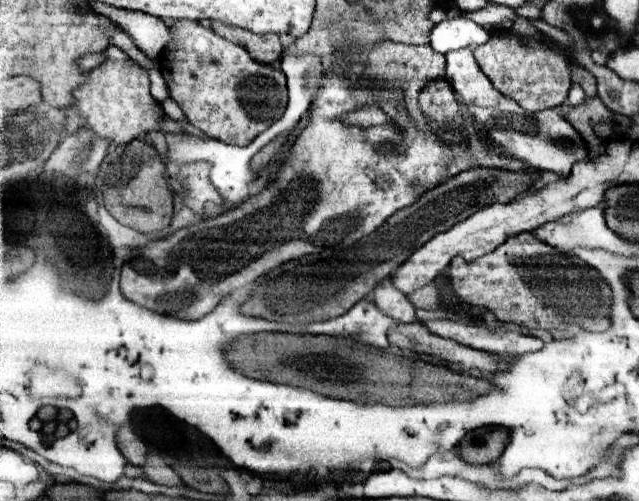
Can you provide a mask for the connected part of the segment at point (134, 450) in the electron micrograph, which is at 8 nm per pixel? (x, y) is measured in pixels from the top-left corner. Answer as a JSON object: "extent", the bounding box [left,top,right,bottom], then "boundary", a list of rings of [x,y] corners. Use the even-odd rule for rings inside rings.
{"extent":[116,424,146,466],"boundary":[[[126,424],[118,430],[116,442],[118,442],[120,452],[124,454],[124,458],[126,458],[130,464],[134,464],[134,466],[144,464],[144,458],[146,458],[146,444],[144,444]]]}

